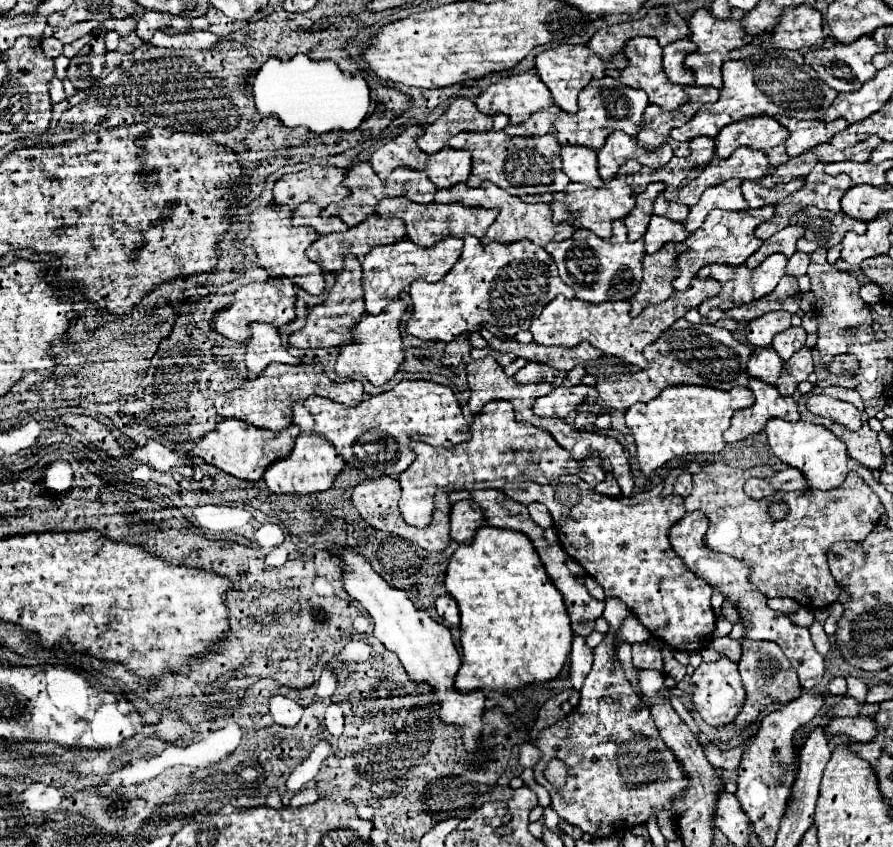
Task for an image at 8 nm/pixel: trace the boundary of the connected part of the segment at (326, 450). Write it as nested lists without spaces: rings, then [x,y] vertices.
[[[296,401],[292,405],[292,411],[294,411],[294,423],[300,427],[296,445],[288,457],[278,459],[276,463],[272,463],[268,467],[268,471],[264,473],[264,481],[266,481],[268,489],[276,495],[300,495],[302,497],[302,495],[328,491],[334,485],[336,477],[342,473],[344,459],[340,459],[340,455],[336,453],[332,443],[328,443],[328,439],[314,435],[314,431],[312,431],[314,419],[300,401]]]

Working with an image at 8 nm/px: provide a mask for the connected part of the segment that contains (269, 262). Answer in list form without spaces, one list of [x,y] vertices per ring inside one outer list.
[[[272,205],[264,209],[256,209],[250,215],[250,235],[244,239],[244,245],[252,245],[258,253],[260,267],[268,271],[270,279],[292,279],[294,285],[302,287],[310,295],[320,295],[324,293],[324,275],[322,269],[316,267],[306,257],[306,249],[318,239],[318,233],[314,227],[288,227],[288,207],[282,205]]]

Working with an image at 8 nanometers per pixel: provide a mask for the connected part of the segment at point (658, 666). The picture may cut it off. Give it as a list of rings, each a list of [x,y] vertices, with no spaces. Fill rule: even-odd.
[[[634,643],[632,645],[632,659],[636,669],[654,669],[664,673],[664,661],[656,647],[648,643]]]

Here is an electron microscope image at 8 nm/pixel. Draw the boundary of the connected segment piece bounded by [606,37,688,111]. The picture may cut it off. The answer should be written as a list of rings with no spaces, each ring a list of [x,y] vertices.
[[[652,37],[630,39],[626,49],[624,49],[624,53],[628,57],[628,67],[622,69],[622,71],[606,71],[608,77],[620,79],[620,83],[624,83],[626,87],[646,91],[650,103],[654,103],[654,105],[658,105],[658,107],[662,107],[666,111],[674,111],[680,105],[688,103],[688,95],[684,93],[684,87],[670,83],[668,77],[664,75],[664,69],[662,69],[662,47],[656,43],[656,39],[652,39]]]

